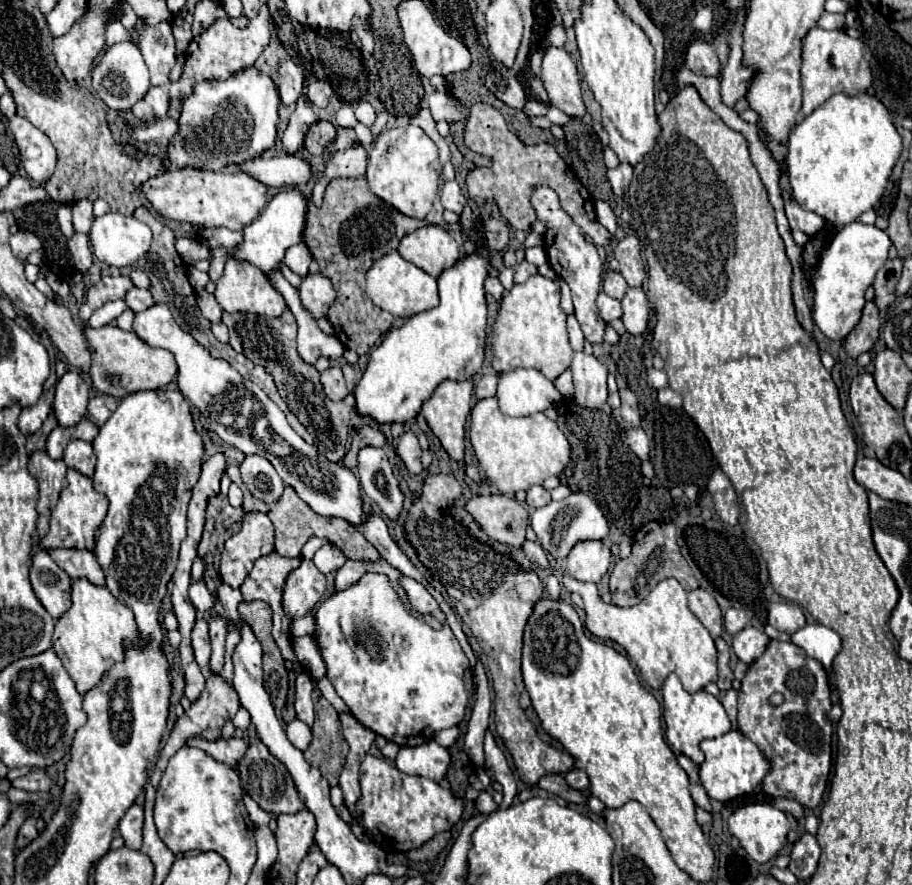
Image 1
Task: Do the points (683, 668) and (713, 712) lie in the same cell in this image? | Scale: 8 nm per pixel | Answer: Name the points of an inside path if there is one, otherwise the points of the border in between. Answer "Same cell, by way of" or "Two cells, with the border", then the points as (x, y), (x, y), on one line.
Two cells, with the border (659, 694), (665, 679), (671, 673), (677, 675), (681, 680), (683, 689), (686, 689), (687, 693), (693, 694), (703, 690)

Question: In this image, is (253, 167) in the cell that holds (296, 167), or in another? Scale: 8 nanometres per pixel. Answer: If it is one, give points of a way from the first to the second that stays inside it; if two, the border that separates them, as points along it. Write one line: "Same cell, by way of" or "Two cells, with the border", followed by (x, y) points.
Same cell, by way of (275, 167)

